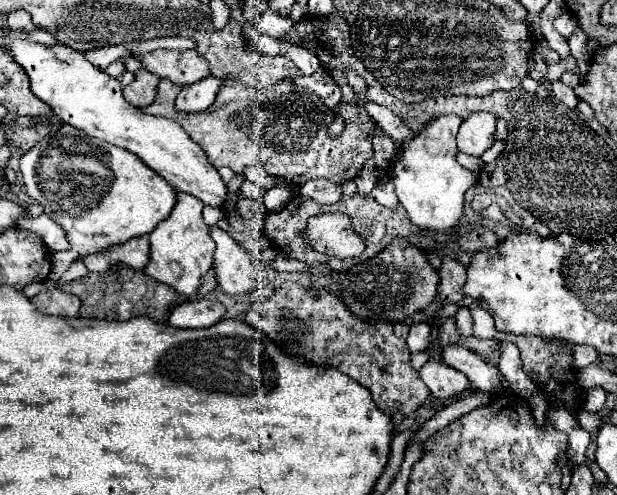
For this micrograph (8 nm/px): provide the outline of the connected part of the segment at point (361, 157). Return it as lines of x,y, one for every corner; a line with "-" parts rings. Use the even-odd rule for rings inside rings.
211,71
211,74
218,78
221,78
223,80
223,86
220,89
220,91
218,91
218,95
216,95
216,101
214,101
214,103
210,105
210,109
206,109
206,111
202,111
202,113
194,113
194,115
192,115
192,113
178,113
178,111
174,109
174,99
176,99
176,95
180,93
180,89
182,89
182,87
180,87
180,85
174,85
174,83
168,83
168,81
160,81
160,85
158,85
158,93
156,93
156,101
154,101
152,105
148,105
148,107
144,109
144,113
148,113
148,115
158,115
158,117
168,117
168,119
174,119
174,121
178,119
178,121
180,121
180,125
182,125
182,129
184,129
184,131
186,131
186,133
188,133
188,135
192,137
192,141
194,141
194,143
198,143
198,145
200,145
200,147
204,149
204,153
206,153
206,157
208,157
208,161
210,161
210,163
212,163
212,165
214,165
216,169
218,169
218,167
230,167
230,169
232,169
234,173
244,174
245,178
248,179
248,181
255,182
255,168
252,166
248,167
248,165
258,165
258,167
262,167
262,169
266,169
266,171
270,173
270,175
274,175
274,177
280,177
280,179
286,179
286,181
290,181
290,183
294,183
294,185
304,185
304,183
306,183
306,181
310,181
310,179
330,179
330,181
342,185
349,180
353,180
354,177
357,175
358,170
360,172
362,165
364,165
366,161
368,161
368,157
370,157
370,153
372,153
372,143
370,143
370,139
368,139
368,137
370,137
370,135
372,135
372,131
374,131
374,119
372,119
372,117
370,117
370,115
368,115
368,113
364,111
364,108
357,107
356,105
339,104
337,106
338,108
337,114
343,118
344,130
342,131
342,133
340,133
340,135
338,135
338,137
330,137
330,133
328,133
328,129
330,129
330,123
334,121
334,117
336,117
336,113
332,113
332,109
328,109
328,107
324,105
324,101
322,101
322,99
320,99
320,97
318,97
316,93
312,93
312,91
308,91
308,89
302,89
302,87
294,87
294,85
290,85
290,83
288,83
286,79
278,79
278,83
276,83
276,81
272,81
274,77
264,77
264,73
256,73
256,77
242,77
242,79
238,79
238,77
234,77
234,79
232,79
232,75
226,75
226,77
220,77
220,71

